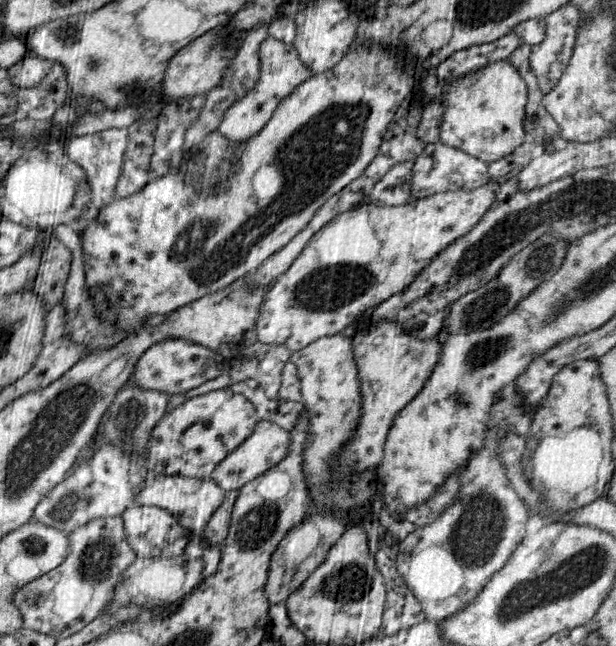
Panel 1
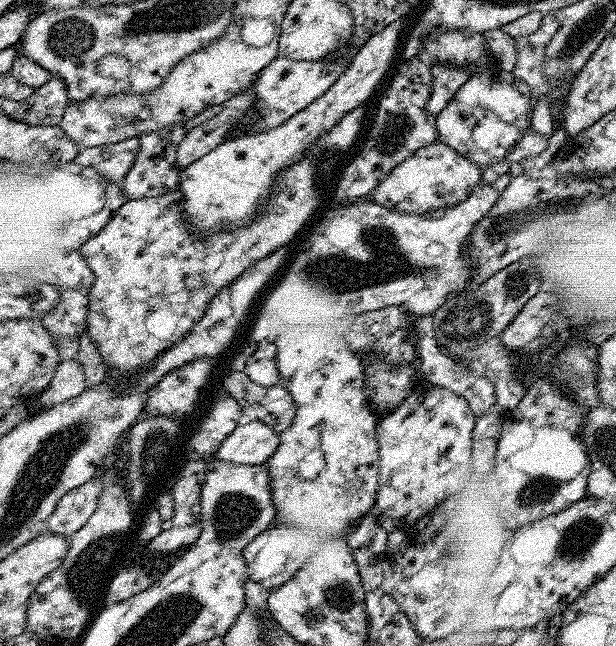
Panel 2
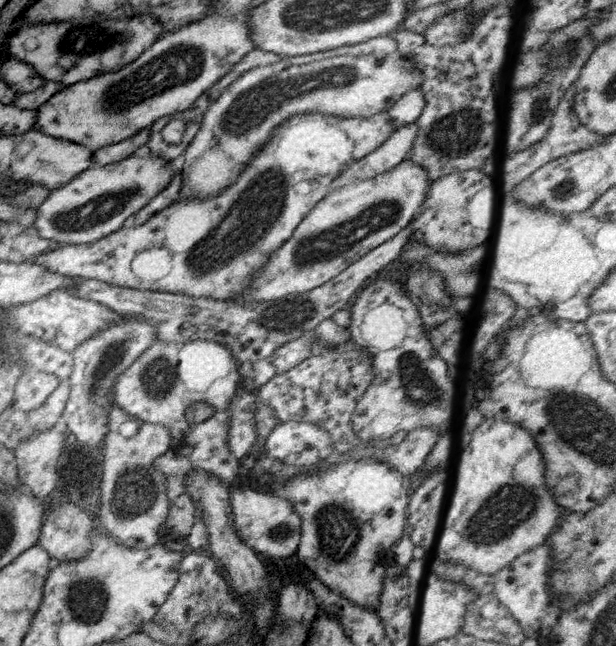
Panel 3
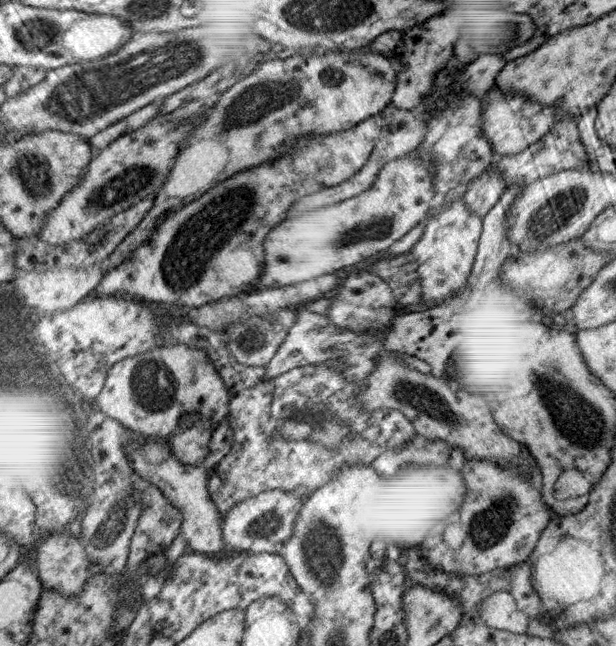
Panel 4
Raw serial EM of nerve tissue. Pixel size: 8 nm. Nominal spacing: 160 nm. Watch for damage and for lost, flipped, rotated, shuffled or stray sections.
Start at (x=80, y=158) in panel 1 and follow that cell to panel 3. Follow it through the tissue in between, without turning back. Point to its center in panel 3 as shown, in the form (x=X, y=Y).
(x=112, y=154)

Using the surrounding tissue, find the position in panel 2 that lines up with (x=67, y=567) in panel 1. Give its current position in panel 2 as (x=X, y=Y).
(x=71, y=568)

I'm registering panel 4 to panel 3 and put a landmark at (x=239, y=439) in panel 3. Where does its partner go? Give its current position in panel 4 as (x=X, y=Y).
(x=224, y=441)

